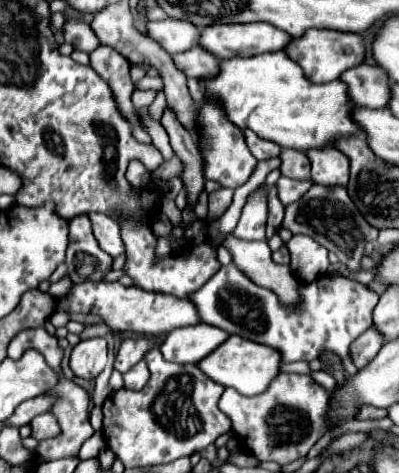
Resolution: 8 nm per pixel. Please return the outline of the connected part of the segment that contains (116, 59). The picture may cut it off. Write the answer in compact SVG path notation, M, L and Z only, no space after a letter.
M98 46L90 54L90 66L108 82L114 92L116 104L120 112L130 120L130 124L138 124L138 116L134 106L130 104L130 92L134 92L134 84L130 80L130 62L110 46Z

